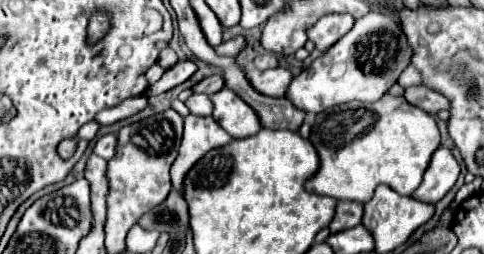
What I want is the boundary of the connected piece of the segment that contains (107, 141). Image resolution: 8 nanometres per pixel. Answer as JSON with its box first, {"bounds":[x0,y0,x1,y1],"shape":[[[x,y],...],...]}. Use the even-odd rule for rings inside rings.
{"bounds":[94,134,116,160],"shape":[[[104,134],[98,138],[96,146],[94,146],[94,154],[104,158],[104,160],[110,160],[114,156],[114,148],[116,148],[116,136],[114,134]]]}

